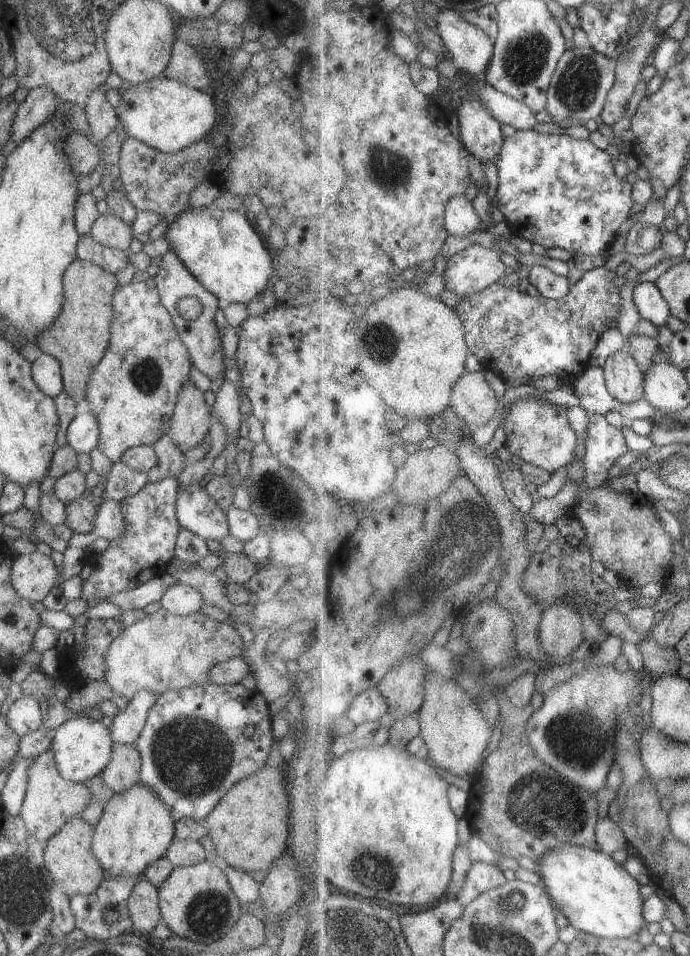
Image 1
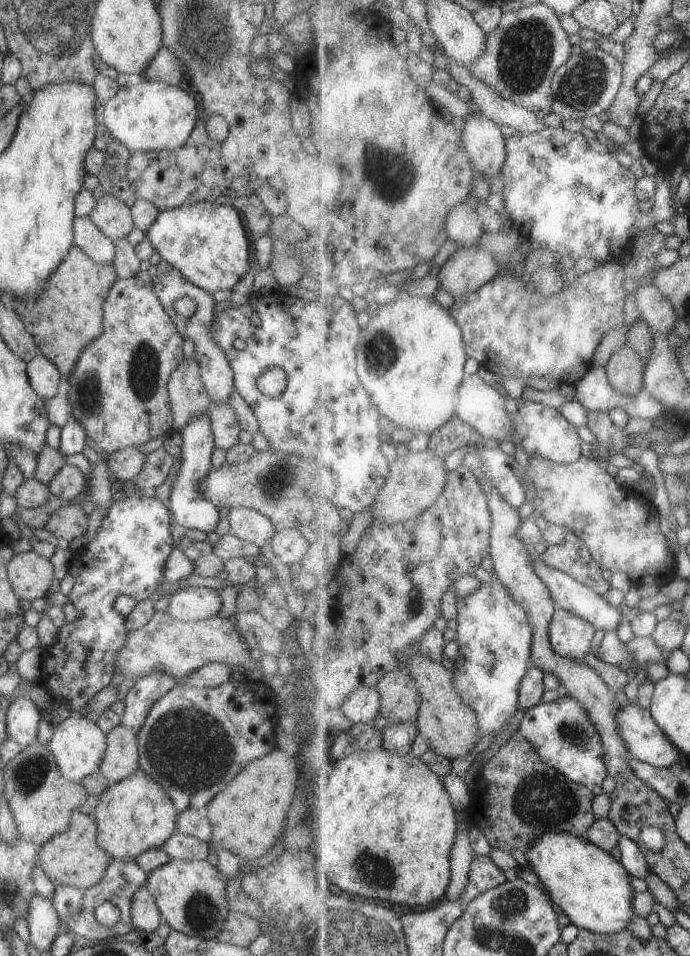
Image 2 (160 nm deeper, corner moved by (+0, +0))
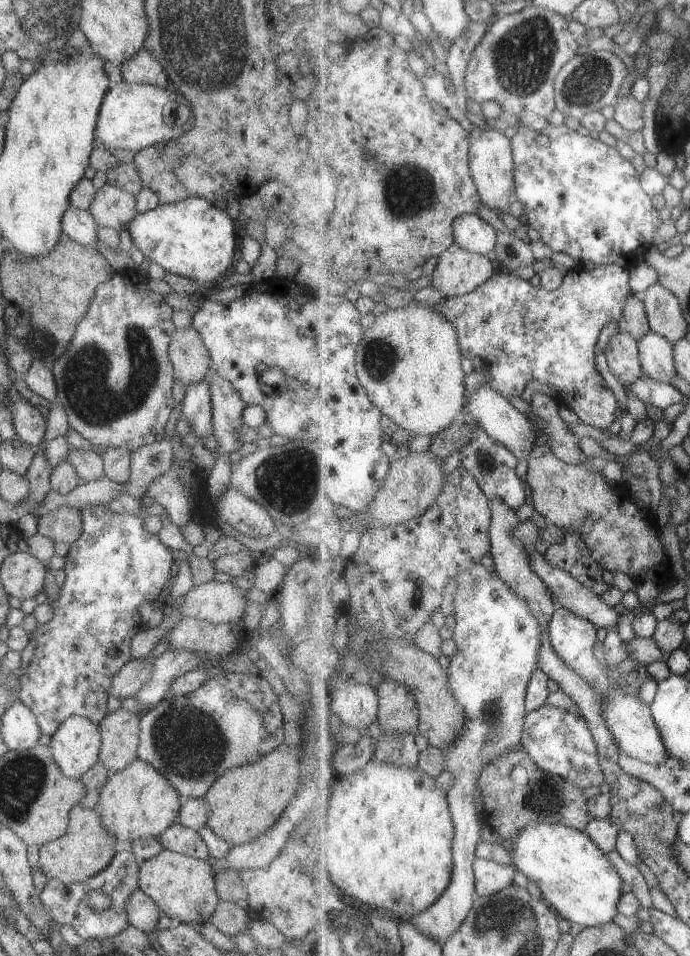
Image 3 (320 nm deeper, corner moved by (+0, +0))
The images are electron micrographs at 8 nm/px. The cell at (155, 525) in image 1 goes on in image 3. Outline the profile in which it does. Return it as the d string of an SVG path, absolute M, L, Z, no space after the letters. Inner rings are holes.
M106 505L87 506L87 508L81 508L79 512L82 523L81 535L69 546L69 550L67 554L65 554L65 580L63 586L60 587L60 594L57 596L57 600L47 601L48 604L51 604L51 608L53 608L53 618L51 618L49 622L45 622L45 624L36 624L35 630L33 630L33 634L31 634L31 638L33 638L33 642L35 642L33 657L31 658L31 662L27 664L27 668L23 670L23 675L19 678L19 701L23 702L25 706L33 712L33 716L35 716L35 720L37 720L37 725L40 729L40 734L49 737L55 733L55 730L61 725L61 722L65 721L65 718L72 715L85 718L95 725L99 725L99 722L103 720L108 711L106 701L108 700L109 686L111 686L112 677L117 674L123 664L126 664L131 659L129 654L131 638L139 631L140 625L137 619L137 606L139 606L141 602L157 601L157 596L161 594L161 591L165 588L165 584L167 584L169 579L172 579L174 575L173 565L175 562L171 558L171 550L159 542L157 534L151 534L145 529L142 525L144 519L142 513L136 515L123 511L117 514L117 512L108 510ZM111 648L117 652L115 656L107 654Z

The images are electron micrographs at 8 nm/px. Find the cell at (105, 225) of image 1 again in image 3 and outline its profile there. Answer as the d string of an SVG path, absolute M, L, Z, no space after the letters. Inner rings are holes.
M109 182L96 189L88 212L98 226L111 228L117 233L127 230L137 214L134 196Z

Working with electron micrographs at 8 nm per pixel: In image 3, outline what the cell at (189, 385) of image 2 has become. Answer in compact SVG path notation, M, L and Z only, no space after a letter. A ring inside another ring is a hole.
M191 325L187 328L175 329L175 332L171 334L168 344L168 358L171 362L171 368L173 368L173 380L180 381L184 388L187 388L189 384L201 382L209 372L209 354L203 346L201 336Z

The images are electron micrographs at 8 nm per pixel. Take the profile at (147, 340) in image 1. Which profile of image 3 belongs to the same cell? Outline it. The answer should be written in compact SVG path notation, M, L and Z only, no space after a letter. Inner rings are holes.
M114 273L93 292L87 312L81 316L81 322L77 322L67 348L49 366L56 385L56 402L65 411L69 427L91 446L120 447L131 454L137 448L164 438L165 424L174 406L171 395L173 368L168 358L168 344L176 328L171 314L163 297L151 292L143 278L133 282L126 273Z

